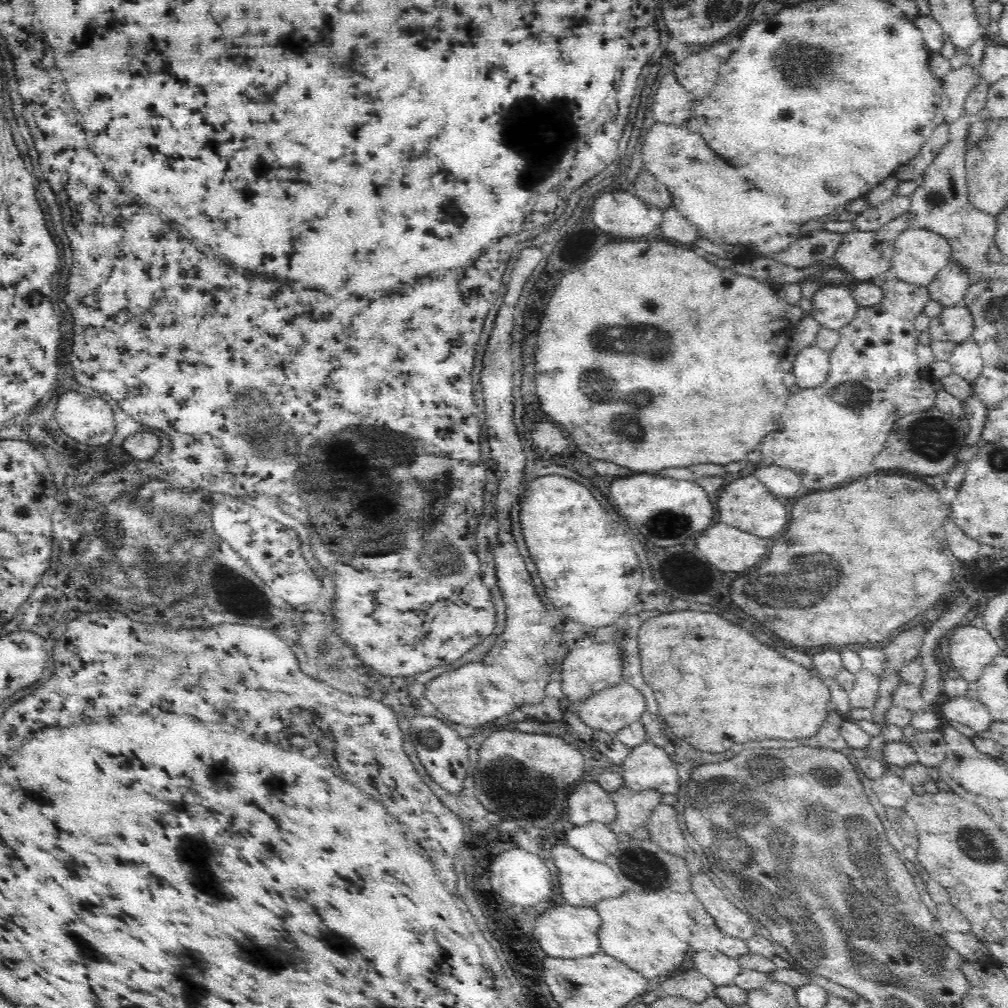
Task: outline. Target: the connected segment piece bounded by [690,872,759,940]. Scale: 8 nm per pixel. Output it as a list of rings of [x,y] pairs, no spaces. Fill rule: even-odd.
[[[707,872],[696,873],[692,876],[692,890],[698,896],[698,900],[706,906],[708,914],[716,920],[716,927],[722,930],[726,936],[747,940],[759,931],[757,922],[750,914],[746,914],[728,897],[725,896],[725,889],[715,882],[711,874]]]

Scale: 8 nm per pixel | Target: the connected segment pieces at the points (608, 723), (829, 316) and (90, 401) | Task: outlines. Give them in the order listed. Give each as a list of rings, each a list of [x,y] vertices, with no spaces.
[[[620,682],[582,701],[580,718],[586,726],[615,734],[639,720],[646,708],[644,695],[630,683]]]
[[[823,283],[812,294],[812,310],[810,313],[824,328],[840,330],[848,322],[854,320],[859,310],[850,290],[841,284]]]
[[[84,390],[84,394],[78,392],[66,392],[58,398],[58,410],[56,410],[56,420],[68,436],[82,444],[108,444],[115,435],[116,421],[113,408],[103,398],[100,398],[92,390]]]

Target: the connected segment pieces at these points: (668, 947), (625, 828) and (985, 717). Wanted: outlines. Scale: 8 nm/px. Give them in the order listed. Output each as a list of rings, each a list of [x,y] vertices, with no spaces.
[[[624,894],[618,898],[600,900],[594,908],[602,916],[602,926],[598,930],[602,952],[638,970],[644,978],[666,976],[684,962],[686,950],[690,948],[688,936],[692,934],[690,926],[694,920],[686,909],[676,906],[668,896]]]
[[[624,786],[609,795],[616,805],[616,820],[612,821],[609,827],[619,837],[646,824],[652,810],[660,804],[662,796],[654,789],[634,792]]]
[[[956,696],[944,703],[939,715],[943,721],[958,726],[968,725],[974,732],[988,729],[992,721],[986,705],[965,696]]]

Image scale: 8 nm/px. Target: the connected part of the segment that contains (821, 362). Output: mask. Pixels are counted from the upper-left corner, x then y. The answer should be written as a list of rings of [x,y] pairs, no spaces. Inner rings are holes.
[[[816,344],[804,346],[795,356],[793,365],[792,373],[798,386],[802,389],[820,386],[828,378],[830,351]]]

